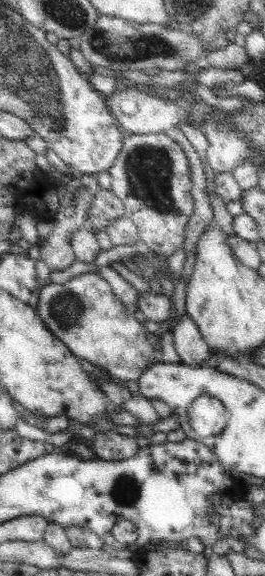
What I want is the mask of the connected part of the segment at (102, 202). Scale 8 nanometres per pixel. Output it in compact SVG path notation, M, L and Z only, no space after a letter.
M100 188L87 220L88 228L93 232L105 231L111 220L121 218L123 215L124 204L121 199L112 190Z

